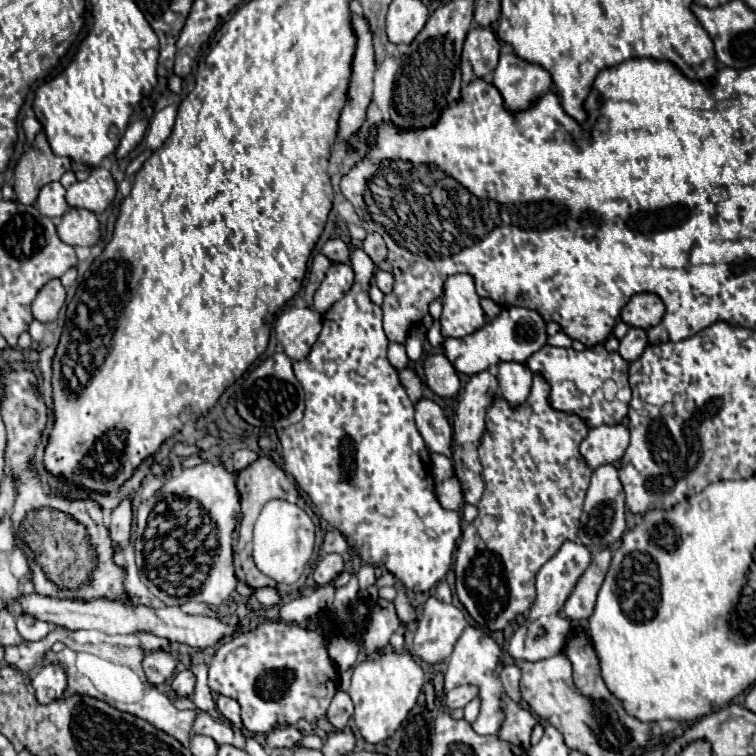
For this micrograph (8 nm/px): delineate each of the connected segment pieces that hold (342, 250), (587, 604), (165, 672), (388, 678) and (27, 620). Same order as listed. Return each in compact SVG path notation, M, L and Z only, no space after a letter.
M329 240L325 246L323 246L323 250L321 250L321 254L325 254L331 262L347 262L349 260L349 248L347 248L347 244L343 242L343 240Z
M601 550L599 554L595 554L593 562L585 570L585 574L579 578L573 594L565 602L563 610L571 620L589 618L593 614L597 592L609 570L609 564L611 564L611 550Z
M149 652L143 658L143 672L151 686L159 686L167 678L171 678L175 666L177 666L177 658L167 652Z
M381 652L371 660L357 662L353 666L353 678L349 696L355 704L353 722L361 738L367 744L379 744L391 738L411 708L417 704L417 696L423 686L421 666L405 652Z
M29 614L17 616L15 622L17 622L17 630L23 636L23 640L41 640L49 634L49 624L41 622L41 620L35 620Z

